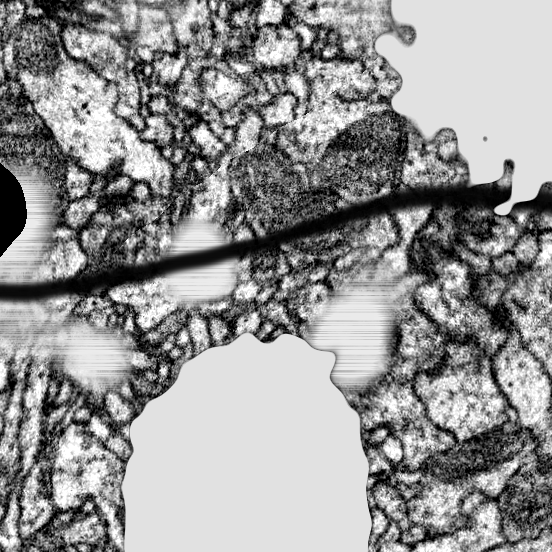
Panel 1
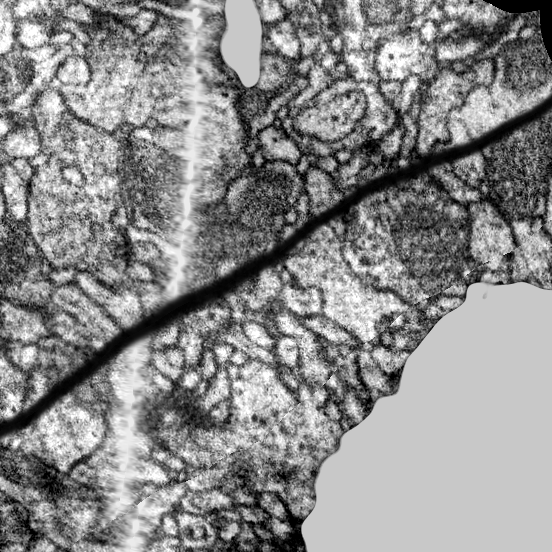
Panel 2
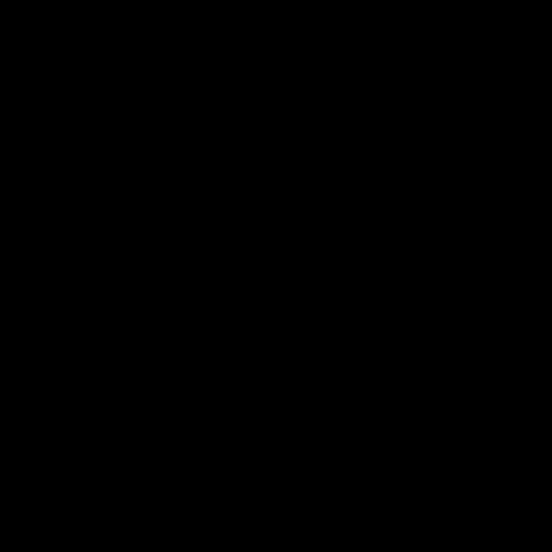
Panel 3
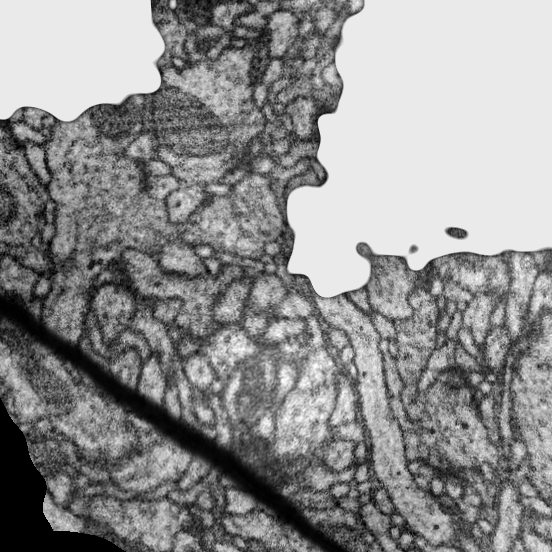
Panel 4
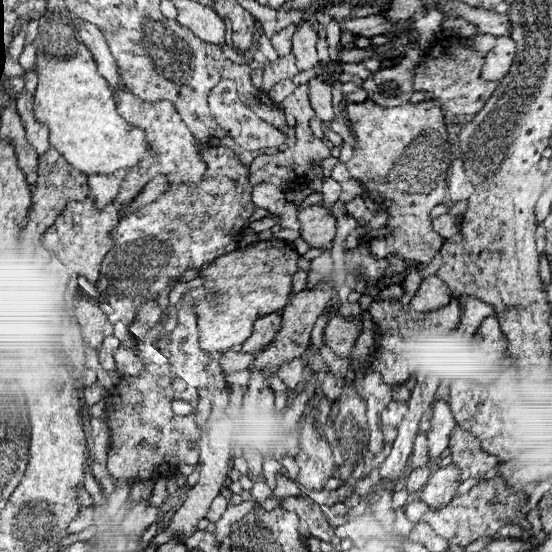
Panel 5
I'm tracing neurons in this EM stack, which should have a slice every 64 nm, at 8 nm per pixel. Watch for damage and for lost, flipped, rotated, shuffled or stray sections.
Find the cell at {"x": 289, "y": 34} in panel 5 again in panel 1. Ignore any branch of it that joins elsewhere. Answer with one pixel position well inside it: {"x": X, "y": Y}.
{"x": 271, "y": 12}

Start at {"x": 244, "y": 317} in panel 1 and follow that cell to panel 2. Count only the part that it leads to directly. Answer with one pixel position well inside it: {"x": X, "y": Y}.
{"x": 259, "y": 335}

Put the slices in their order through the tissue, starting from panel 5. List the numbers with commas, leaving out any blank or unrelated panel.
5, 4, 2, 1

